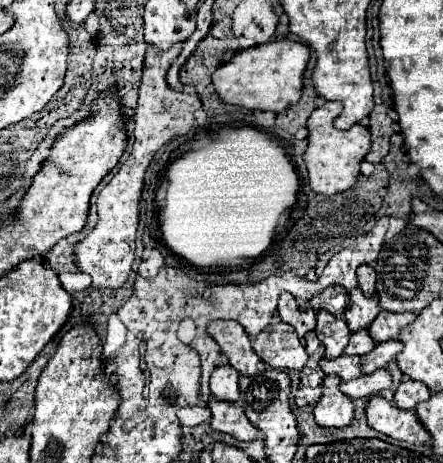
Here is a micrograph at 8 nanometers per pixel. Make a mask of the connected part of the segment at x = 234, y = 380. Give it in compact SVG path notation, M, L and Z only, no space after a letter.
M230 365L216 367L212 377L210 377L210 391L218 399L234 403L240 397L240 391L238 391L238 371L232 369Z

